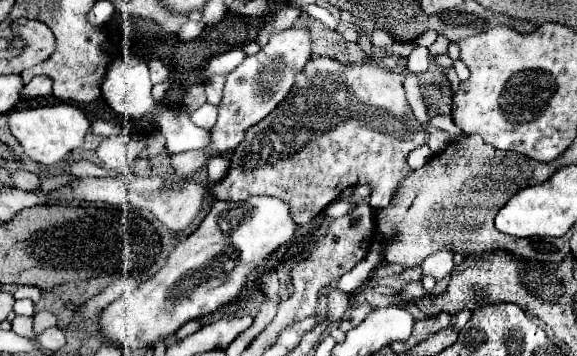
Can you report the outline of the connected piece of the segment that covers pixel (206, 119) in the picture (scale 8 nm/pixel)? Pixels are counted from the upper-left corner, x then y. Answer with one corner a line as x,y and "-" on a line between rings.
204,103
202,107
198,107
198,109
190,115
190,119
192,119
198,127
202,127
202,129
212,129
214,123
216,123
216,117
218,117
218,109
216,109
214,105
210,105
210,103

